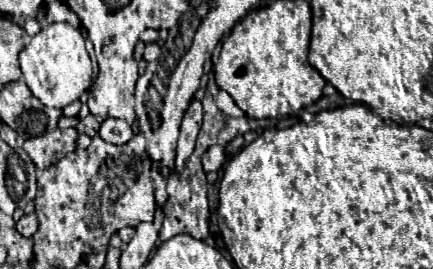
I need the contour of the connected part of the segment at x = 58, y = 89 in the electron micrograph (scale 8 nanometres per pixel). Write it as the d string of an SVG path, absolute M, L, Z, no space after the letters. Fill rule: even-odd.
M42 22L42 30L30 38L30 42L18 54L22 82L40 104L50 108L62 108L74 102L84 90L88 90L94 74L92 60L84 48L84 40L70 24Z

